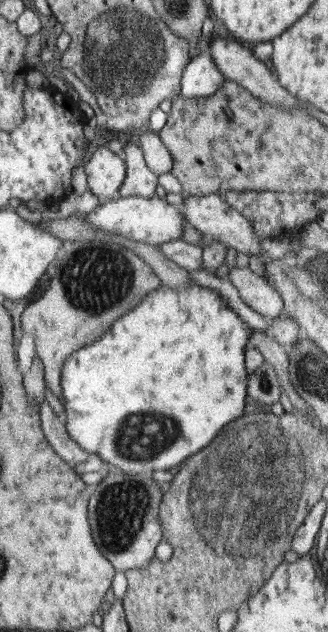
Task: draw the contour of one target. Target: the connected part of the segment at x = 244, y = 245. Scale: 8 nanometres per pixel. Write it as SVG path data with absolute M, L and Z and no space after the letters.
M212 193L201 196L187 194L184 202L181 215L183 215L187 223L193 225L207 240L219 241L225 247L232 247L247 256L256 255L263 258L262 240L256 236L251 221L243 217L243 214L238 210L229 207L221 194Z

